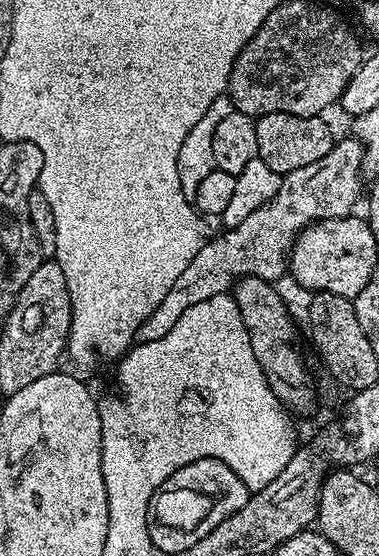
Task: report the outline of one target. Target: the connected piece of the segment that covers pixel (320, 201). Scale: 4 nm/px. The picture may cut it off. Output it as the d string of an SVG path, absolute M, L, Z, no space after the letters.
M352 135L338 140L319 163L310 163L308 167L299 167L299 171L284 174L279 191L259 211L247 215L236 229L225 229L221 234L210 236L208 243L201 248L199 255L187 263L183 275L175 279L171 291L163 295L163 303L151 311L151 315L141 325L141 341L163 339L179 315L203 299L211 299L220 293L229 293L243 277L258 277L264 281L280 282L280 277L287 273L287 262L293 252L293 242L310 225L318 221L348 217L357 205L357 196L361 193L361 142Z

